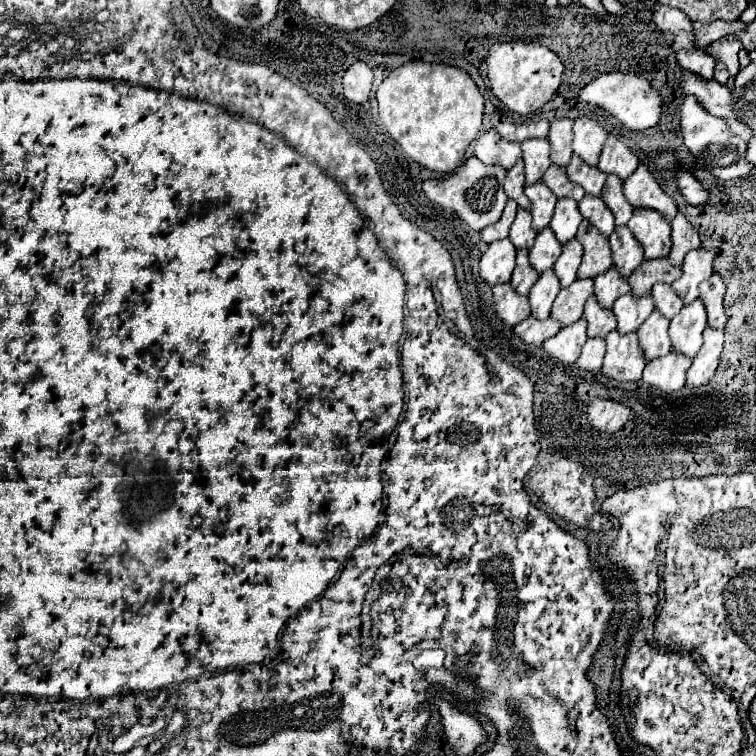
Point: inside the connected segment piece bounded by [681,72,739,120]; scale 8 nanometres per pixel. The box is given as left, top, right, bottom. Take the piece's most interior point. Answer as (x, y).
(716, 99)

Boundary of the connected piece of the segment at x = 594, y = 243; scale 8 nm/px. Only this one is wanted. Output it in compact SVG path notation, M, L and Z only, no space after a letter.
M587 220L579 224L577 240L585 250L577 278L595 278L613 266L607 236L601 236L601 232L597 232L597 228L593 228Z

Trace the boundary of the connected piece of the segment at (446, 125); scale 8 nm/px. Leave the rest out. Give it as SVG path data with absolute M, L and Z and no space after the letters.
M407 62L395 68L377 88L379 120L391 138L423 168L451 174L465 148L477 138L483 120L483 96L473 78L455 66Z

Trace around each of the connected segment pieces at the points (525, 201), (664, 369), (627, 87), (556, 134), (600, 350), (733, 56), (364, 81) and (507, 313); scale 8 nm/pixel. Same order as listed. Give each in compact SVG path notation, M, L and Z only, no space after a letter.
M519 160L511 170L507 170L505 178L505 192L509 198L513 198L521 208L529 208L529 198L523 194L525 186L525 174L523 174L523 160Z
M671 350L661 360L647 362L641 380L663 392L673 392L685 386L685 372L689 366L691 366L689 356L681 356L681 352Z
M611 72L611 74L601 74L595 78L591 84L587 84L581 94L581 102L597 104L611 112L621 124L625 124L629 130L645 130L657 126L661 118L661 96L657 90L651 88L649 80L645 80L639 74L623 74L623 72Z
M561 118L551 122L551 130L549 130L549 142L551 142L551 162L557 166L567 166L571 156L573 156L573 148L571 148L571 140L573 140L573 120L571 118Z
M589 338L575 364L585 370L599 370L603 364L603 356L605 356L605 340L603 338Z
M723 36L721 40L709 44L709 54L719 60L719 62L725 62L727 64L727 70L731 76L735 76L739 72L739 50L743 48L741 42L737 42L737 36Z
M353 62L349 70L343 76L343 88L345 88L345 98L351 102L365 102L373 84L373 70L365 62Z
M509 282L497 284L493 288L493 302L495 302L497 316L507 326L515 326L517 322L525 320L531 314L531 310L529 310L529 298L521 296L519 292L515 292Z

